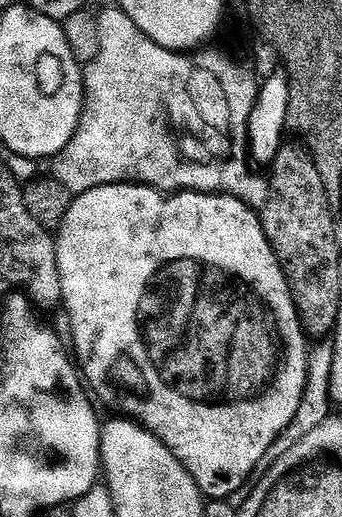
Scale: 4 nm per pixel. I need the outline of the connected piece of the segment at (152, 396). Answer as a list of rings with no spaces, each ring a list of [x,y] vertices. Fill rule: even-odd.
[[[119,182],[116,186],[98,186],[78,195],[59,223],[54,239],[57,272],[63,293],[61,306],[62,309],[67,309],[71,342],[75,345],[74,357],[81,367],[82,377],[90,393],[96,399],[99,397],[109,409],[116,410],[119,413],[116,415],[139,423],[147,433],[159,437],[173,452],[173,456],[177,456],[189,476],[193,476],[204,499],[223,500],[219,498],[227,498],[230,494],[237,493],[243,485],[244,489],[255,473],[255,465],[261,460],[261,456],[265,455],[265,450],[294,420],[305,386],[306,360],[309,353],[309,342],[295,310],[291,289],[265,236],[260,215],[247,203],[229,198],[225,194],[171,192],[164,196],[151,186]],[[151,262],[159,262],[159,266],[163,266],[163,262],[179,266],[175,282],[171,282],[167,274],[155,274],[155,270],[147,270]],[[187,266],[195,266],[195,274],[187,274]]]

